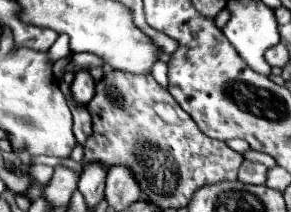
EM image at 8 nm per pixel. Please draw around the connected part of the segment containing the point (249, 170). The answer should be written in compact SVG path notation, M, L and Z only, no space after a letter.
M246 160L238 170L238 180L246 182L246 184L264 184L266 182L266 166Z

